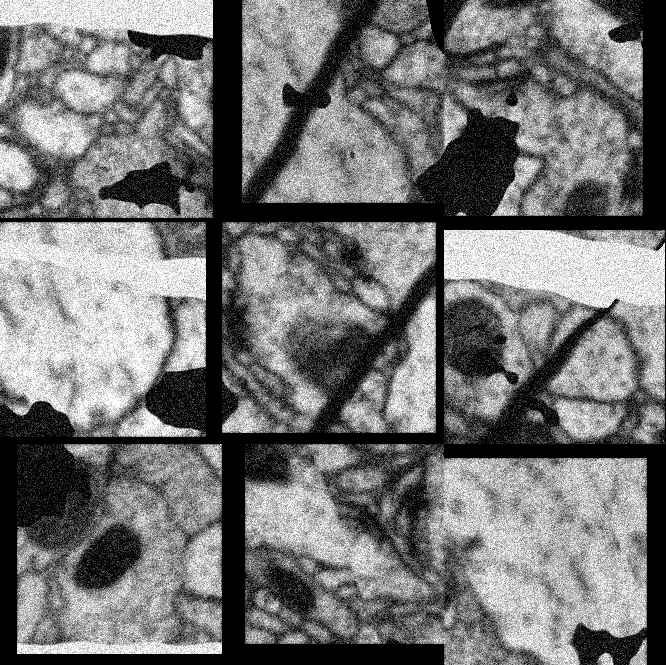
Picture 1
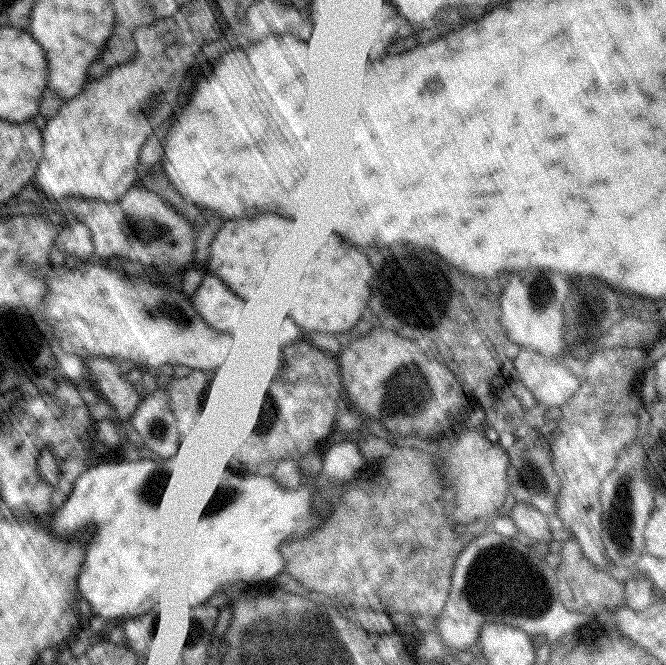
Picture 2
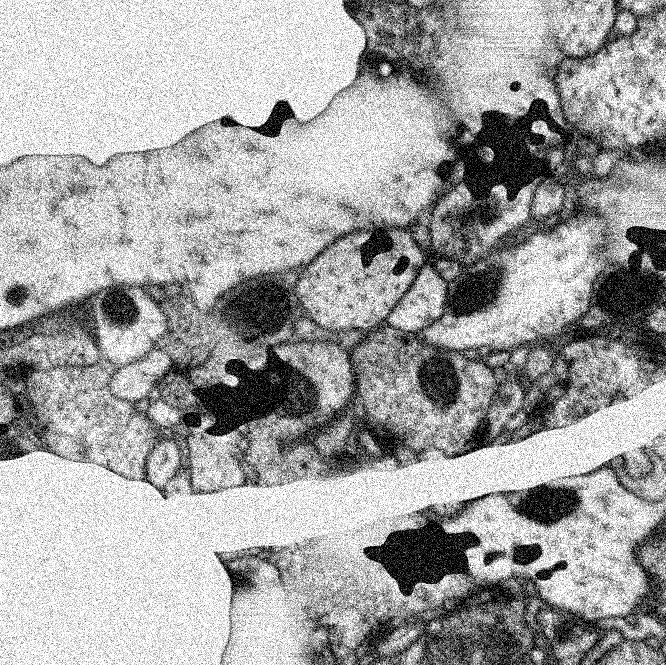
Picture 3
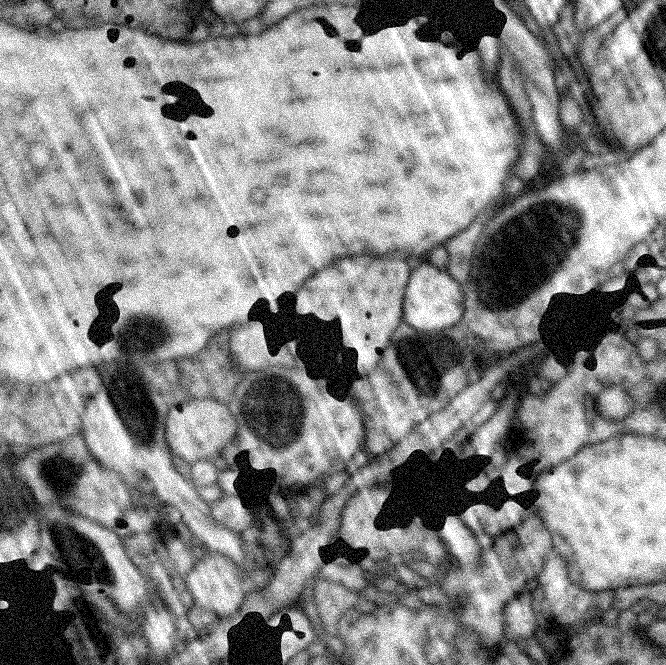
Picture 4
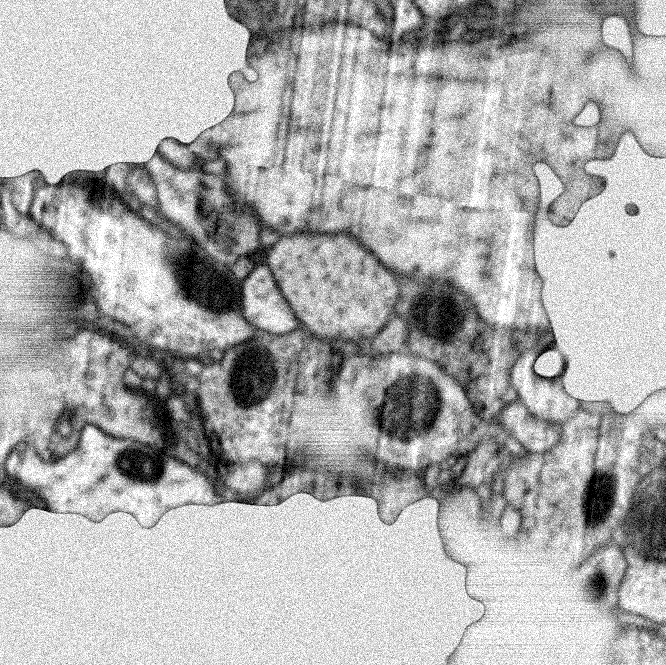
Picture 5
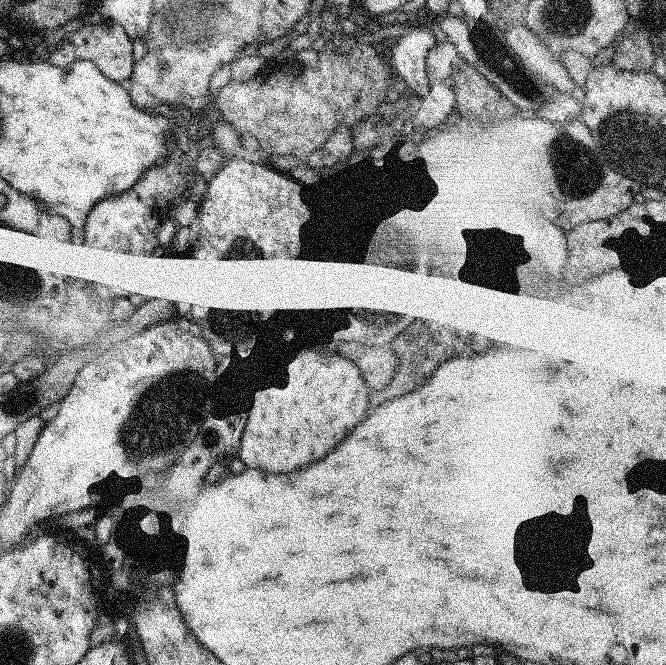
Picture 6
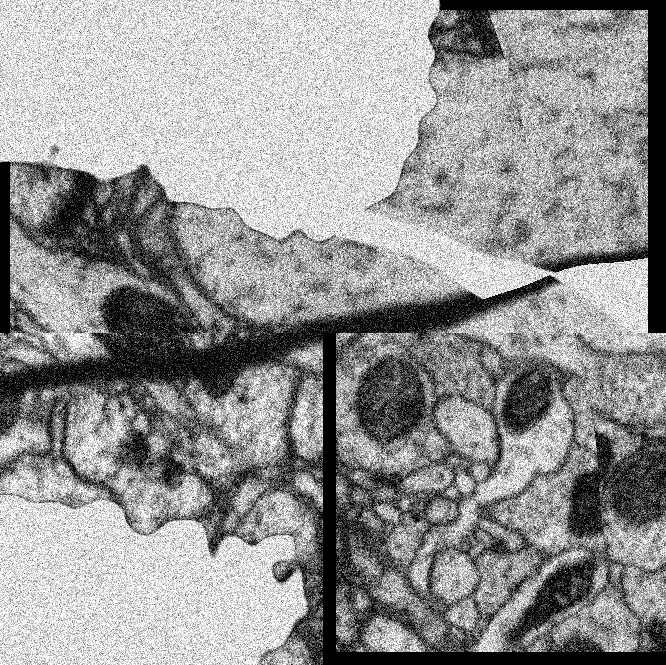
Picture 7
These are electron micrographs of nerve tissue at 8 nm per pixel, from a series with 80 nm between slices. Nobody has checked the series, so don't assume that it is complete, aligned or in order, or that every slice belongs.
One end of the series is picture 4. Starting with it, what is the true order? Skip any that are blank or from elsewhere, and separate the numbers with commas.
4, 7, 6, 1, 5, 3, 2

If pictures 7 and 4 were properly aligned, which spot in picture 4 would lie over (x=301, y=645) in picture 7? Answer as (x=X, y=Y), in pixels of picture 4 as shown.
(x=354, y=629)

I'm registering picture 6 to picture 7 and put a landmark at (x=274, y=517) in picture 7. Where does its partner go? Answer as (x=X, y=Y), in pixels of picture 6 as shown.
(x=289, y=130)

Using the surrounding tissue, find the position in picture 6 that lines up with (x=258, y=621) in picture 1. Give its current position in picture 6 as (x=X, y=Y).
(x=9, y=353)

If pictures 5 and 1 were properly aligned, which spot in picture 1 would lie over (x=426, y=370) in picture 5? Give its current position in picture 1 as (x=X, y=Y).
(x=499, y=308)

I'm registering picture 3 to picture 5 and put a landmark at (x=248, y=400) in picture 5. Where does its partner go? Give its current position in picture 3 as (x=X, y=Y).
(x=440, y=397)

